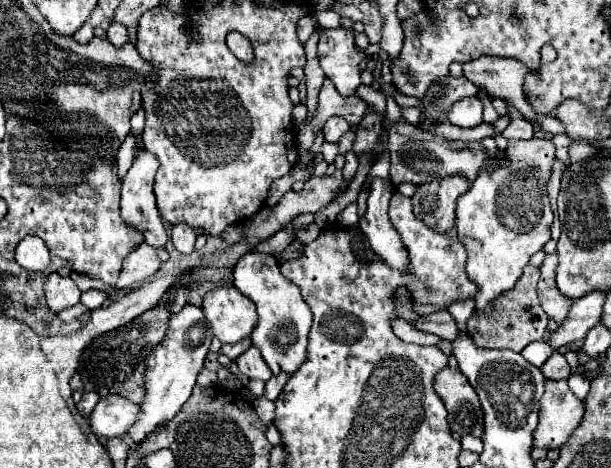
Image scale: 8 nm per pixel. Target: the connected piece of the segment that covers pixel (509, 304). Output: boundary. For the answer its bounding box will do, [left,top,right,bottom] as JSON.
[467,264,549,352]

